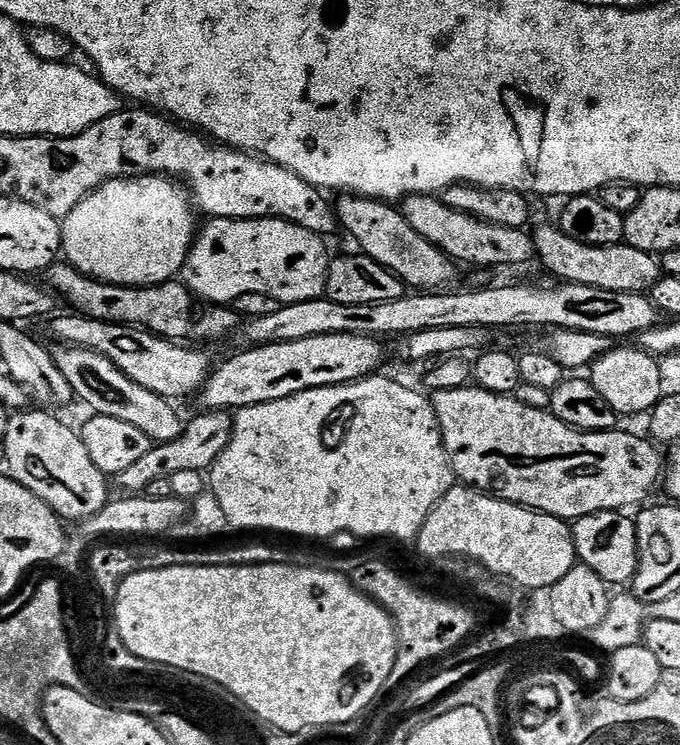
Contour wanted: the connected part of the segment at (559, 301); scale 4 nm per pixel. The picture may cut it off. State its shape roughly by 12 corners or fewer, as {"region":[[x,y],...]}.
{"region":[[581,284],[480,286],[346,306],[277,307],[248,346],[315,336],[548,328],[632,336],[657,327],[644,294]]}

